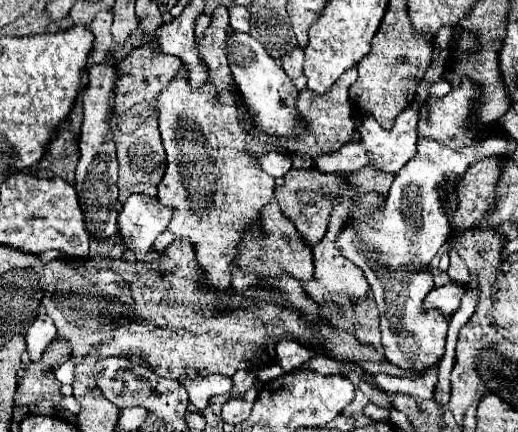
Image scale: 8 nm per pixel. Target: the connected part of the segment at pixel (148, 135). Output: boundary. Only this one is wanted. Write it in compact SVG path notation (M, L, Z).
M146 44L142 48L136 48L130 52L126 60L118 64L120 80L118 80L118 94L114 104L114 116L110 122L116 150L118 150L118 162L120 162L120 176L118 176L118 188L120 188L120 202L124 202L130 194L158 194L158 184L166 170L166 152L162 146L160 130L158 130L158 108L156 98L160 96L162 88L166 88L174 76L182 70L182 60L176 56L162 54L156 44Z

